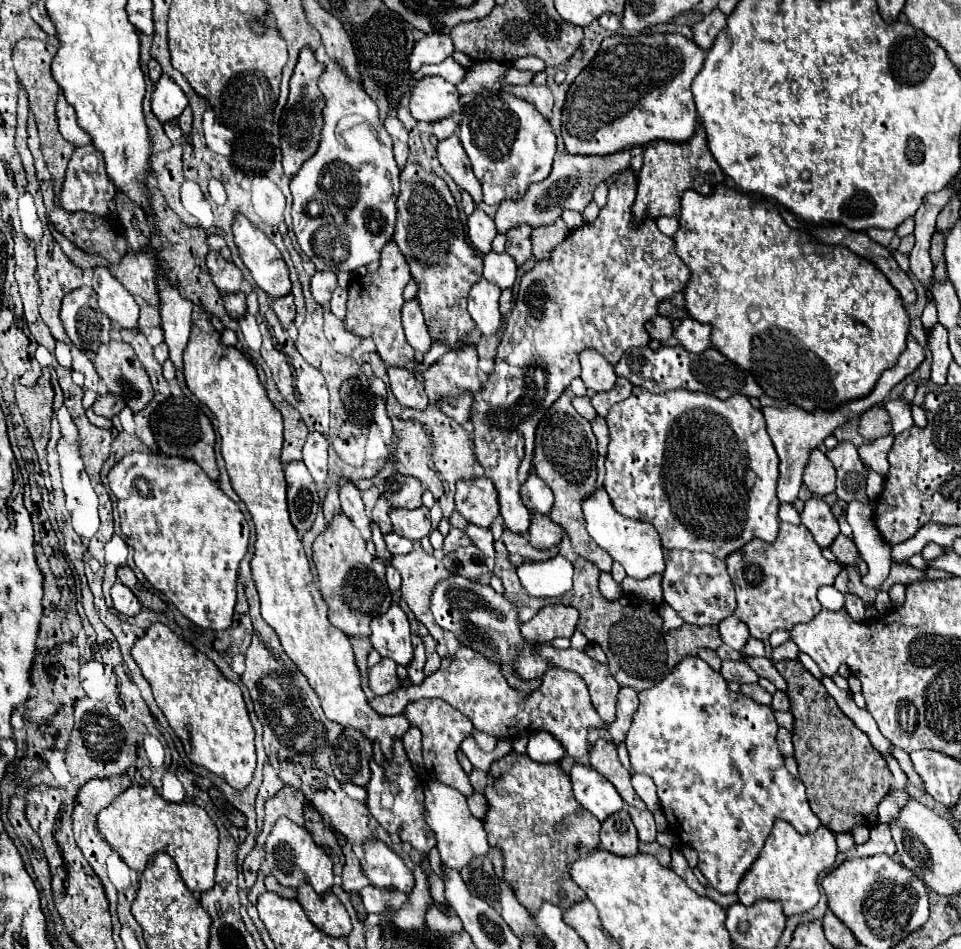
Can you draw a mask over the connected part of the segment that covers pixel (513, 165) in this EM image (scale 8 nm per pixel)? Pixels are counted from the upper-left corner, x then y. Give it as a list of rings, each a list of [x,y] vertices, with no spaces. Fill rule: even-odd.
[[[503,90],[481,92],[465,106],[459,128],[461,144],[483,186],[485,204],[521,200],[531,184],[549,176],[557,138],[547,118],[531,102]]]

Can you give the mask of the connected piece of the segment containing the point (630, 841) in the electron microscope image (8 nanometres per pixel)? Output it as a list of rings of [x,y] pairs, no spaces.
[[[627,808],[615,812],[601,824],[601,846],[613,854],[633,856],[637,854],[637,830],[631,822]]]

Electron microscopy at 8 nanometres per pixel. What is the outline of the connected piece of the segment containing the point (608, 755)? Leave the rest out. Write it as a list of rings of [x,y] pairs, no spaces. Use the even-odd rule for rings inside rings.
[[[599,738],[593,746],[591,746],[591,766],[603,774],[619,792],[619,796],[623,798],[623,802],[627,802],[629,806],[635,806],[637,810],[645,810],[643,800],[635,794],[633,786],[631,786],[631,774],[623,768],[623,764],[619,762],[617,756],[617,748],[611,740]]]

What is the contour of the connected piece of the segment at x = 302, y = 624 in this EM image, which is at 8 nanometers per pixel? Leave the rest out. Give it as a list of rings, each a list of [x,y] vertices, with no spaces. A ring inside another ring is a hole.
[[[199,306],[197,314],[193,316],[191,336],[189,336],[189,344],[183,352],[183,362],[185,362],[183,374],[187,380],[187,388],[217,418],[217,430],[221,436],[221,456],[225,460],[227,474],[231,478],[231,486],[237,492],[237,496],[241,498],[241,502],[247,506],[251,520],[255,524],[255,554],[251,560],[251,572],[253,572],[253,580],[257,584],[257,592],[261,598],[263,620],[277,632],[283,650],[293,660],[293,664],[297,664],[299,672],[303,672],[307,676],[311,688],[317,692],[317,696],[321,700],[325,716],[333,722],[339,722],[341,726],[359,728],[371,740],[379,740],[383,754],[389,756],[389,752],[393,748],[393,740],[403,738],[403,734],[409,728],[409,722],[403,714],[379,716],[377,712],[373,712],[373,708],[369,706],[369,702],[361,690],[361,676],[359,676],[359,670],[355,666],[351,642],[327,618],[327,604],[325,604],[317,584],[313,582],[309,562],[307,562],[307,556],[305,556],[303,546],[301,546],[301,536],[293,528],[293,524],[289,520],[289,512],[287,512],[287,500],[285,500],[285,486],[287,484],[285,484],[283,466],[279,460],[281,446],[283,446],[283,420],[281,420],[281,414],[277,412],[277,408],[267,398],[267,392],[257,378],[255,364],[235,346],[223,346],[221,344],[221,334],[209,322],[209,314],[205,312],[203,306]]]

